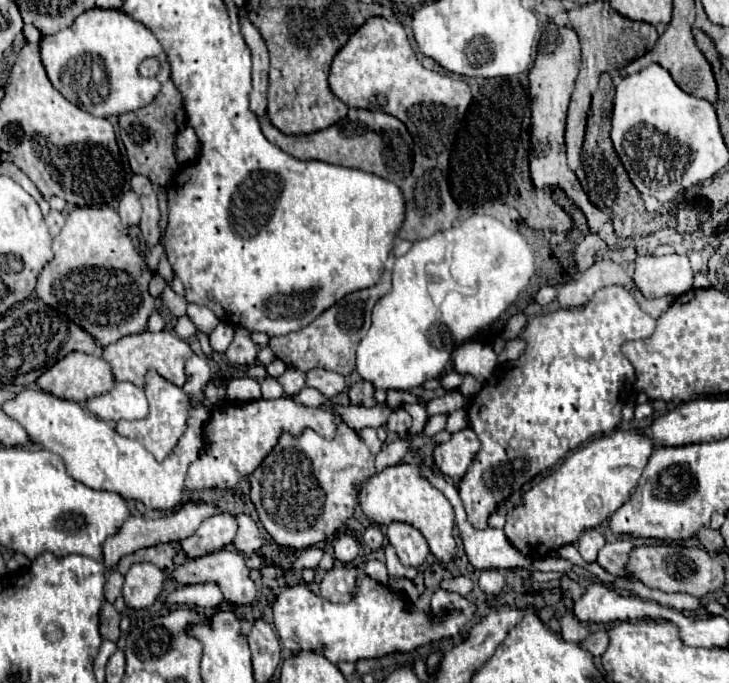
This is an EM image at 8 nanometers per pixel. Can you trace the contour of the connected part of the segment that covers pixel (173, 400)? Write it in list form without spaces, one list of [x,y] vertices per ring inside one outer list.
[[[149,371],[145,379],[145,395],[149,401],[149,415],[139,421],[119,421],[117,433],[123,437],[137,439],[157,461],[163,461],[177,445],[177,439],[185,431],[185,419],[189,409],[189,397],[181,391],[181,387],[175,387],[167,379],[163,379],[157,371]]]

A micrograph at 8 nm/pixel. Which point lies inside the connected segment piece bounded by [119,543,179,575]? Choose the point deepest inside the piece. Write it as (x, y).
(162, 555)

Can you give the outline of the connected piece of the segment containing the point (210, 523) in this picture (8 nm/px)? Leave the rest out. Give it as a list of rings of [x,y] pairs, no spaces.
[[[231,513],[211,515],[207,521],[199,525],[195,535],[181,541],[183,551],[189,557],[201,557],[213,551],[221,551],[225,545],[233,541],[237,533],[237,523]]]

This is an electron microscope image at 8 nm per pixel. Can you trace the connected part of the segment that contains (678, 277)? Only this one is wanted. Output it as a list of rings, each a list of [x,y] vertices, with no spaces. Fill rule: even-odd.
[[[641,255],[635,261],[633,281],[647,299],[681,295],[693,287],[693,271],[687,255]]]

